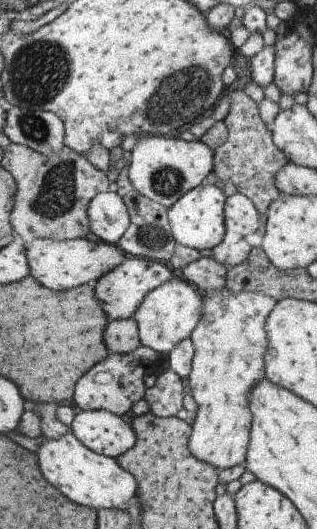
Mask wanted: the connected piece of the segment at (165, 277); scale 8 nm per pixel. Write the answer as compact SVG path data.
M127 256L125 262L95 282L94 294L109 321L129 319L137 312L149 292L169 282L175 274L176 271L168 264Z

